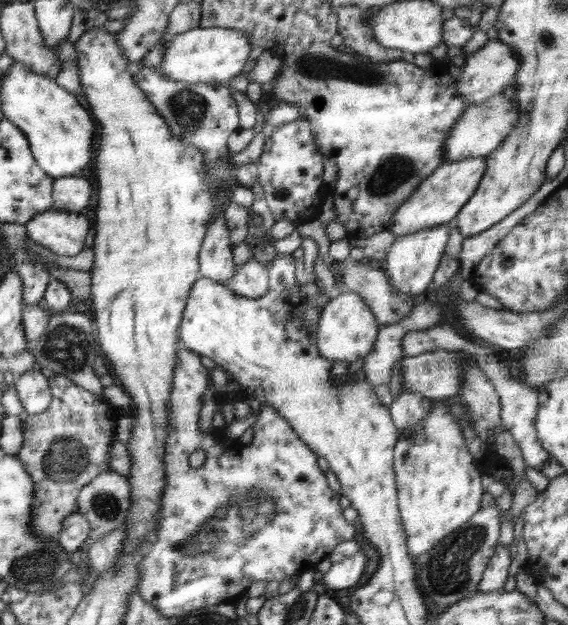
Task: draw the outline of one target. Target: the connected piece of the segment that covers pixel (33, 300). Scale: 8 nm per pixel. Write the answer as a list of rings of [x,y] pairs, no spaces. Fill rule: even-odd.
[[[20,262],[16,270],[23,279],[23,305],[42,304],[46,287],[52,279],[47,266],[37,262]]]

